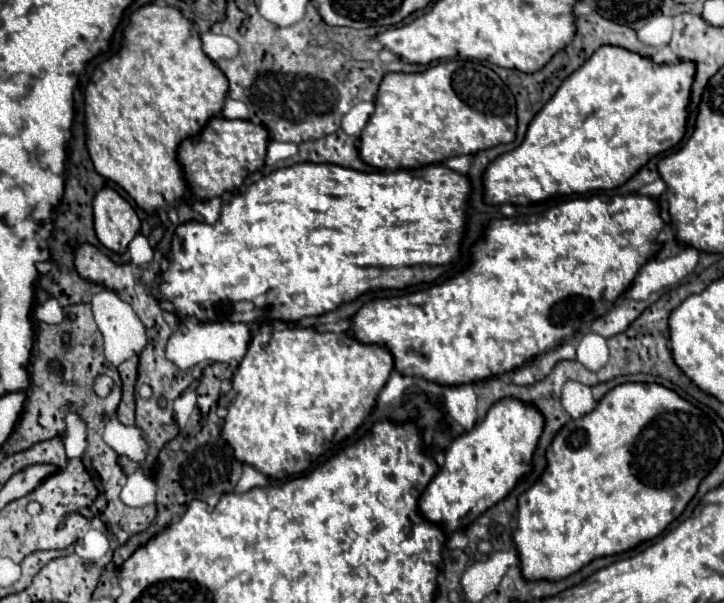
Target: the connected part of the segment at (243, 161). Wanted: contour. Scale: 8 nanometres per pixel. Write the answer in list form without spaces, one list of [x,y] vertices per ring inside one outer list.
[[[212,116],[198,136],[182,140],[178,146],[178,162],[184,172],[184,180],[192,194],[200,200],[222,196],[224,192],[236,192],[244,178],[264,166],[268,146],[268,130],[250,120],[228,120],[224,116]]]

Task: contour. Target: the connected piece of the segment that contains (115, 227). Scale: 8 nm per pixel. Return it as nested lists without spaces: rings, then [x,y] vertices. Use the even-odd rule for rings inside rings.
[[[102,188],[94,198],[94,228],[106,248],[122,254],[138,234],[140,218],[116,190]]]

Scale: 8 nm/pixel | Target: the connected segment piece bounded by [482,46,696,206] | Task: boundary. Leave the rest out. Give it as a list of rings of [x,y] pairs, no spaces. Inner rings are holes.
[[[618,46],[598,48],[576,72],[572,72],[572,76],[568,76],[568,80],[564,80],[556,90],[556,96],[552,96],[552,100],[536,114],[520,148],[514,148],[488,164],[482,176],[484,202],[494,206],[528,206],[554,194],[570,196],[592,190],[612,190],[618,184],[624,184],[652,156],[674,148],[684,138],[694,70],[696,66],[692,62],[654,64],[640,54]]]

